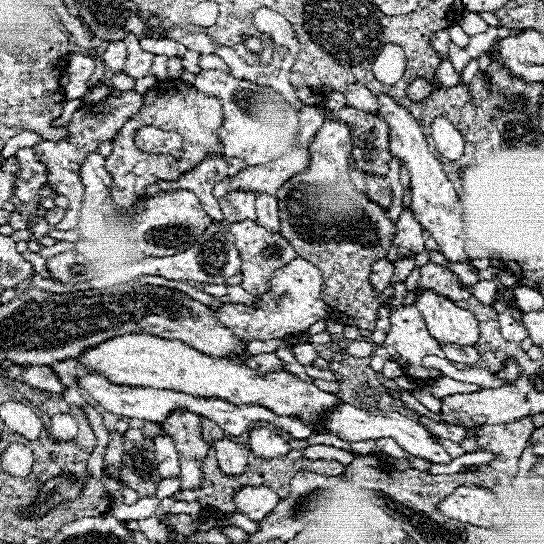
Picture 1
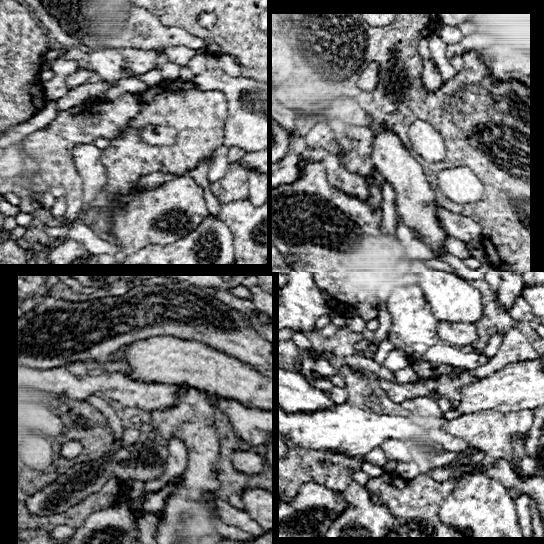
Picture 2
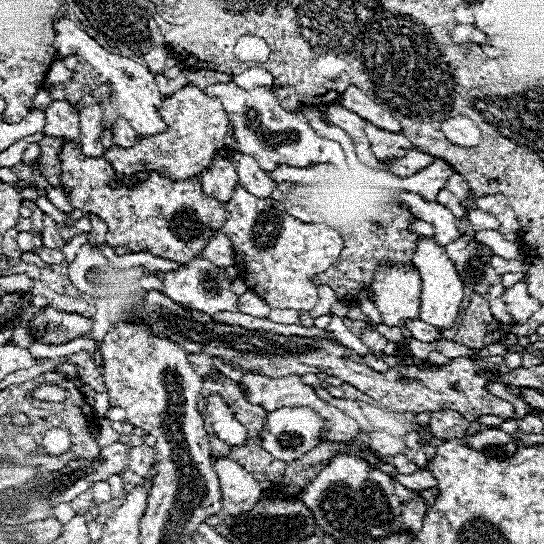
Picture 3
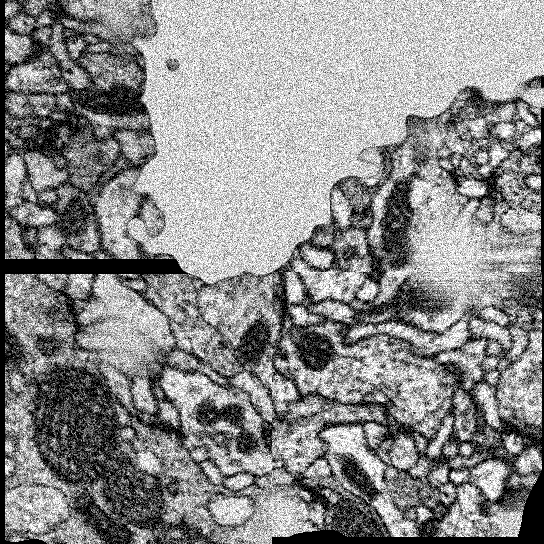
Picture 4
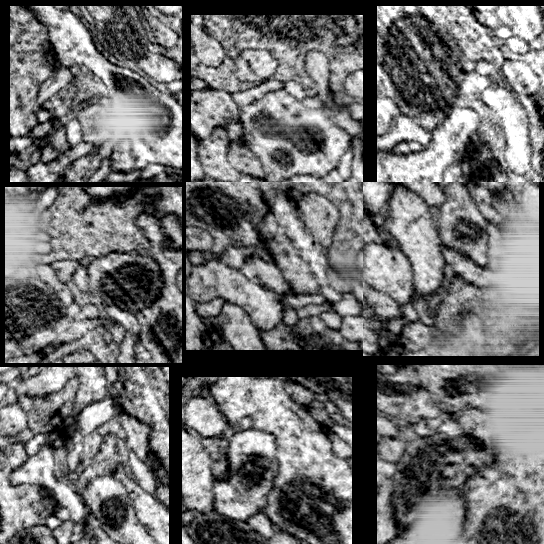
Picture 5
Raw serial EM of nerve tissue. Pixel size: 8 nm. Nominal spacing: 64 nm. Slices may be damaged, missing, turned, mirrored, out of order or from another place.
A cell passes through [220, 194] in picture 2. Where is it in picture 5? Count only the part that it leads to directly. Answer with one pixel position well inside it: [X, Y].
[212, 153]

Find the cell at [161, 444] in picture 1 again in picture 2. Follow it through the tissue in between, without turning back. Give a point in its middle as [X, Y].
[177, 464]

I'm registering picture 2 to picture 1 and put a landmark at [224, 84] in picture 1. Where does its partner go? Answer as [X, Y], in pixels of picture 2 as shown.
[226, 83]

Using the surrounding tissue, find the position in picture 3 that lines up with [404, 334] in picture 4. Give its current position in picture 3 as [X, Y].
[116, 245]

